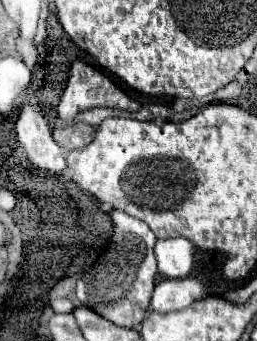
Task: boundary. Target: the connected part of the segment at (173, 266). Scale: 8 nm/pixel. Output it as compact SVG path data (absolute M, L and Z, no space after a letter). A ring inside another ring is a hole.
M158 239L154 253L158 259L160 275L182 279L188 277L194 267L196 245L186 239Z

